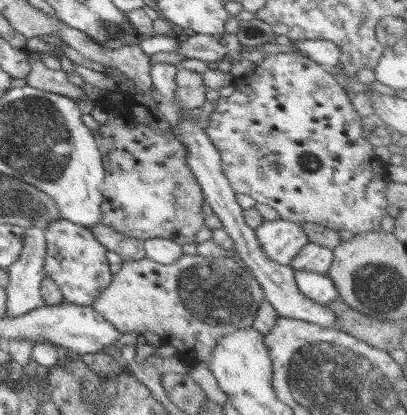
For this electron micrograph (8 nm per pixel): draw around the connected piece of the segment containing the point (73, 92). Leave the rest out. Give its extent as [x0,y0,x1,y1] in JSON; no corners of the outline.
[27,52,87,100]

